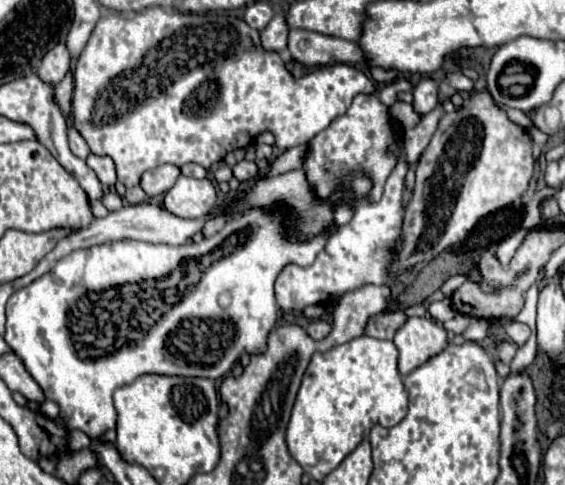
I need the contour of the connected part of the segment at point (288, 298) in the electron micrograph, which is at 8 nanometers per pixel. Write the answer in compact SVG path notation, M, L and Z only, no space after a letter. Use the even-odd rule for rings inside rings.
M405 153L401 155L401 161L389 175L385 183L385 191L379 203L367 203L365 195L371 189L371 181L363 173L355 173L351 177L351 191L357 193L359 201L355 203L355 215L349 221L349 225L339 227L327 241L327 247L317 255L315 263L307 269L299 269L297 265L287 265L275 283L275 295L277 305L283 311L303 311L309 305L323 305L333 299L339 299L341 293L353 291L365 283L373 285L387 285L387 265L393 259L393 249L397 245L397 237L401 231L403 221L403 179L407 173Z

